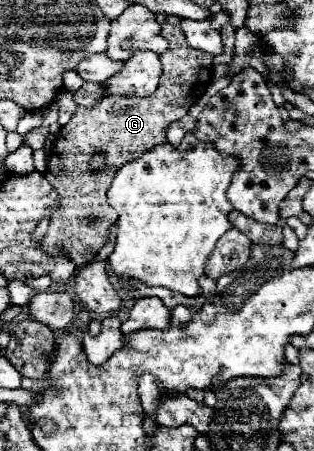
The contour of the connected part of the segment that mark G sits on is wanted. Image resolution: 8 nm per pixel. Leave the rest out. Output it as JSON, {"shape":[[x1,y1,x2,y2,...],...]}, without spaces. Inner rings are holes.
{"shape":[[163,24,163,36,169,40,169,50,161,54,163,64,163,76,159,82,159,88,149,98,131,98,131,96,105,96,101,102,97,102,91,108,77,106,73,118,69,124,65,124,53,144,53,152,49,156,45,178,49,184,57,190,57,208,53,208,49,232,43,238,41,248,55,256,59,252,65,252,69,260,83,268,95,258,99,248,103,246,103,240,107,236,107,228,117,220,115,208,107,204,107,180,105,176,93,174,89,170,89,156,95,150,105,152,111,156,113,152,119,152,121,164,125,164,125,156,131,160,143,156,143,152,151,150,157,144,165,144,165,130,167,126,185,116,189,112,189,106,199,98,201,90,207,88,211,82,211,68,213,68,213,56,207,56,207,52,199,52,191,48,185,40,185,34,181,26],[87,218,97,218,97,228,87,226]]}

